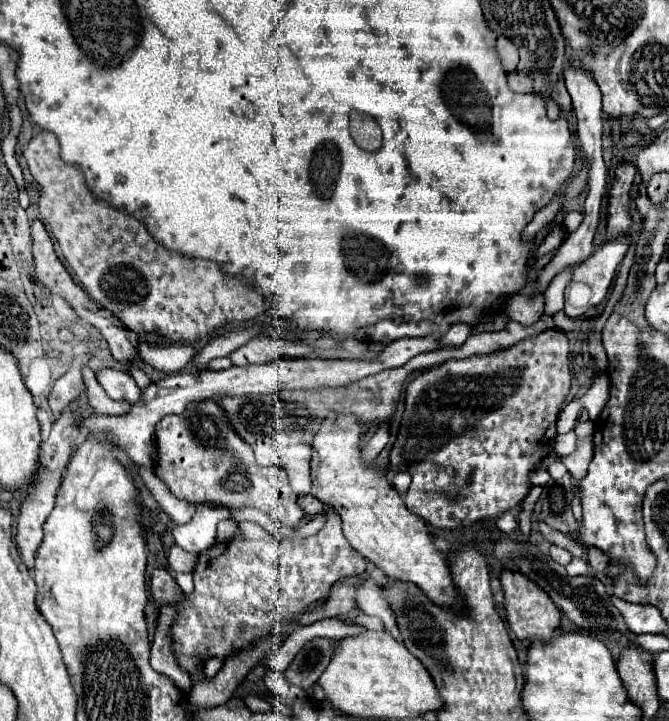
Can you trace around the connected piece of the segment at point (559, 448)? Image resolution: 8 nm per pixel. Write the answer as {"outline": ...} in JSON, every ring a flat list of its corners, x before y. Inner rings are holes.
{"outline":[[568,432,568,434,562,434,562,436,556,436,556,442,554,442,554,450,562,456,568,456,576,450,576,434,574,432]]}

